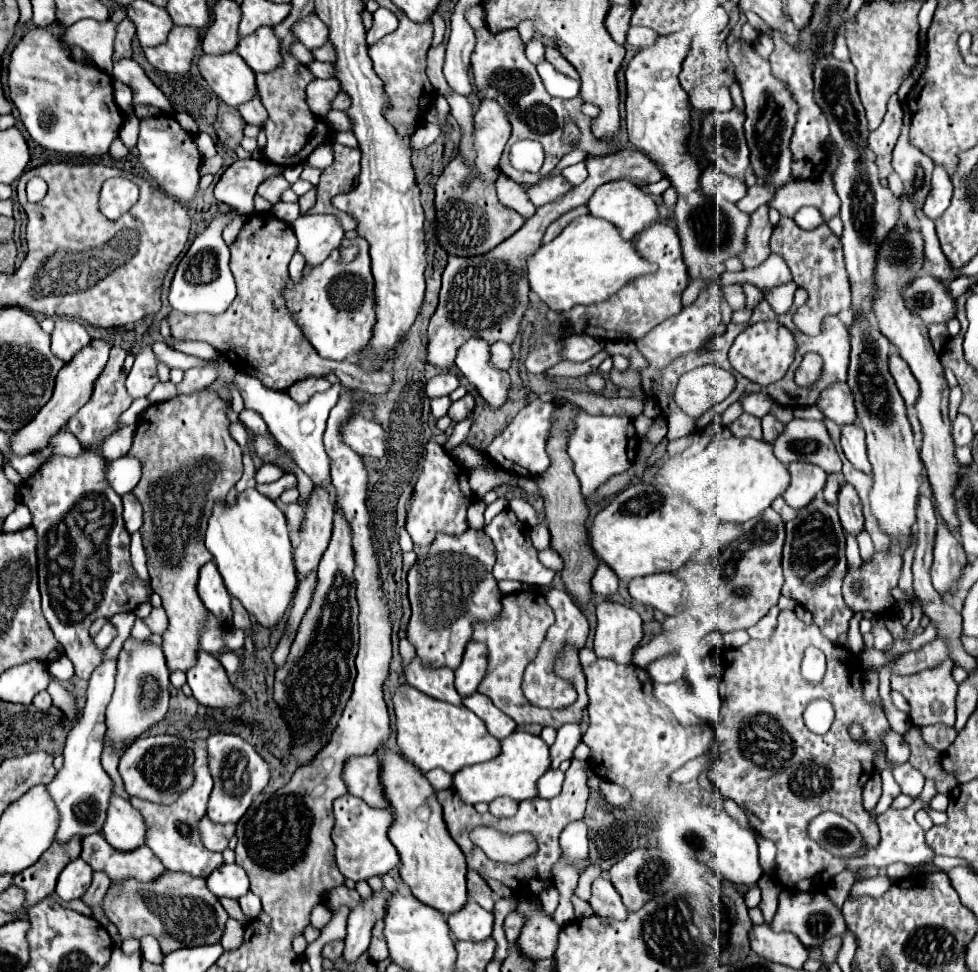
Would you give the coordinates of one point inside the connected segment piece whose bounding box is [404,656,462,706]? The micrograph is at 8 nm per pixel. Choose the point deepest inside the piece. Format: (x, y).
(437, 682)

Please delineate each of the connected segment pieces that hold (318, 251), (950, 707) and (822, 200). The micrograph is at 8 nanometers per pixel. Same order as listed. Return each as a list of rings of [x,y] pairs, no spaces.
[[[328,214],[300,216],[292,222],[292,230],[298,238],[298,252],[306,258],[308,266],[322,264],[326,256],[340,246],[344,236],[340,222]]]
[[[944,660],[940,666],[936,666],[932,672],[918,672],[912,676],[896,676],[892,675],[890,686],[892,690],[900,692],[908,704],[910,704],[910,720],[914,726],[928,726],[928,724],[946,724],[946,726],[954,726],[956,720],[956,682],[952,680],[952,662]]]
[[[822,172],[816,180],[808,180],[808,184],[788,184],[788,188],[780,188],[776,196],[770,202],[772,208],[776,208],[781,216],[793,218],[802,206],[814,206],[822,212],[824,222],[830,222],[830,218],[840,214],[840,198],[834,190],[832,174]]]

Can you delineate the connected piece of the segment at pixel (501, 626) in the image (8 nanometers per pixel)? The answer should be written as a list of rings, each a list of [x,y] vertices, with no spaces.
[[[522,590],[516,594],[508,594],[502,598],[502,612],[482,624],[474,624],[474,634],[472,640],[484,642],[488,646],[488,670],[484,680],[478,686],[478,692],[488,696],[496,708],[500,708],[504,714],[508,714],[516,724],[540,724],[540,726],[552,726],[558,730],[566,722],[580,724],[582,712],[588,706],[588,696],[586,696],[586,678],[580,666],[580,658],[576,650],[562,650],[556,656],[556,666],[554,672],[556,676],[572,682],[574,690],[578,692],[578,700],[572,704],[572,712],[566,710],[544,710],[526,700],[522,694],[522,674],[530,662],[534,662],[548,628],[554,624],[554,612],[546,604],[546,598],[542,592],[530,592]]]

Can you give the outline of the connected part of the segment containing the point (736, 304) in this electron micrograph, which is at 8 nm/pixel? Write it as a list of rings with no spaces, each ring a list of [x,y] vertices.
[[[732,284],[732,286],[724,286],[724,296],[726,296],[726,302],[732,310],[742,310],[746,306],[746,298],[744,298],[744,292],[742,292],[742,286],[740,284]]]

